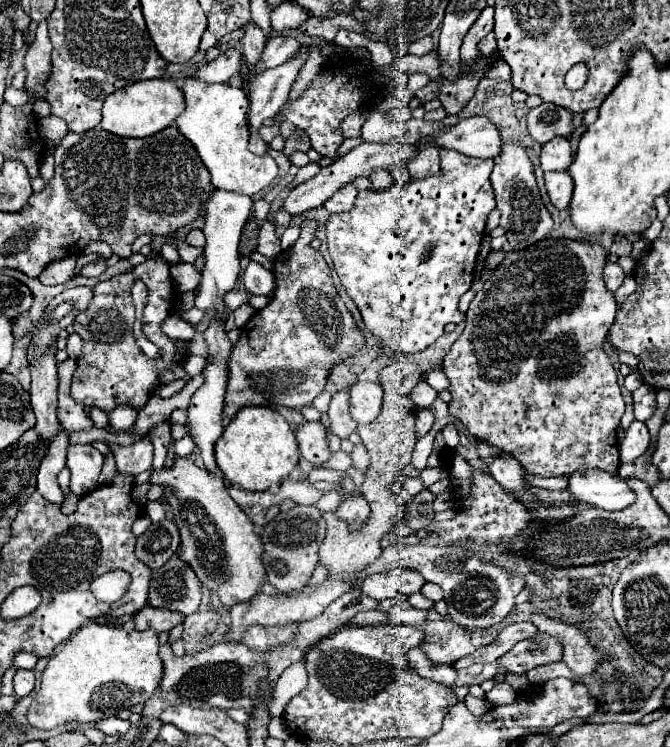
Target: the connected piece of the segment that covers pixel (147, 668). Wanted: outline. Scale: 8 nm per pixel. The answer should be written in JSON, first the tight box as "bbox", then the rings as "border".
{"bbox":[27,624,161,730],"border":[[[87,624],[49,658],[41,676],[41,688],[29,706],[27,722],[39,730],[53,730],[69,722],[95,724],[97,720],[117,716],[123,708],[145,702],[157,690],[161,674],[159,640],[151,630],[127,632],[119,626]]]}

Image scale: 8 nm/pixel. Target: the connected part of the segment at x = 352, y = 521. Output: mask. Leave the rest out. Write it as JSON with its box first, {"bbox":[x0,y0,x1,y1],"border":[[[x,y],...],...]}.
{"bbox":[335,494,371,532],"border":[[[355,494],[351,498],[345,498],[339,508],[335,510],[335,516],[341,518],[343,522],[347,522],[347,528],[357,532],[361,526],[367,524],[367,518],[369,518],[371,510],[369,510],[369,504],[367,500],[361,496],[361,494]]]}

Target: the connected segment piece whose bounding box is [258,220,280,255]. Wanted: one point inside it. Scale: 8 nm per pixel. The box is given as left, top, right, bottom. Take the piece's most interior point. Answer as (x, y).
(267, 236)

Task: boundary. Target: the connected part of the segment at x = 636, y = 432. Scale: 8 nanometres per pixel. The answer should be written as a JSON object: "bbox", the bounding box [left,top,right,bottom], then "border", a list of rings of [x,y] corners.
{"bbox":[621,420,651,462],"border":[[[635,420],[625,432],[625,440],[621,444],[621,462],[633,462],[635,458],[639,458],[639,454],[647,450],[649,442],[651,442],[651,436],[645,422]]]}

